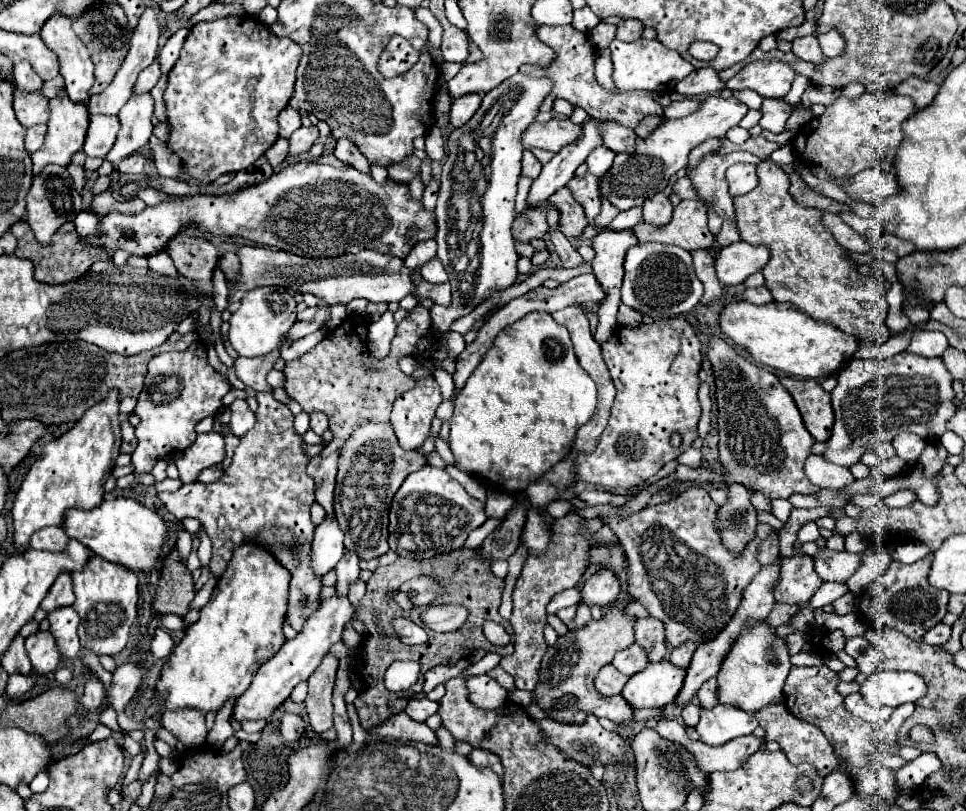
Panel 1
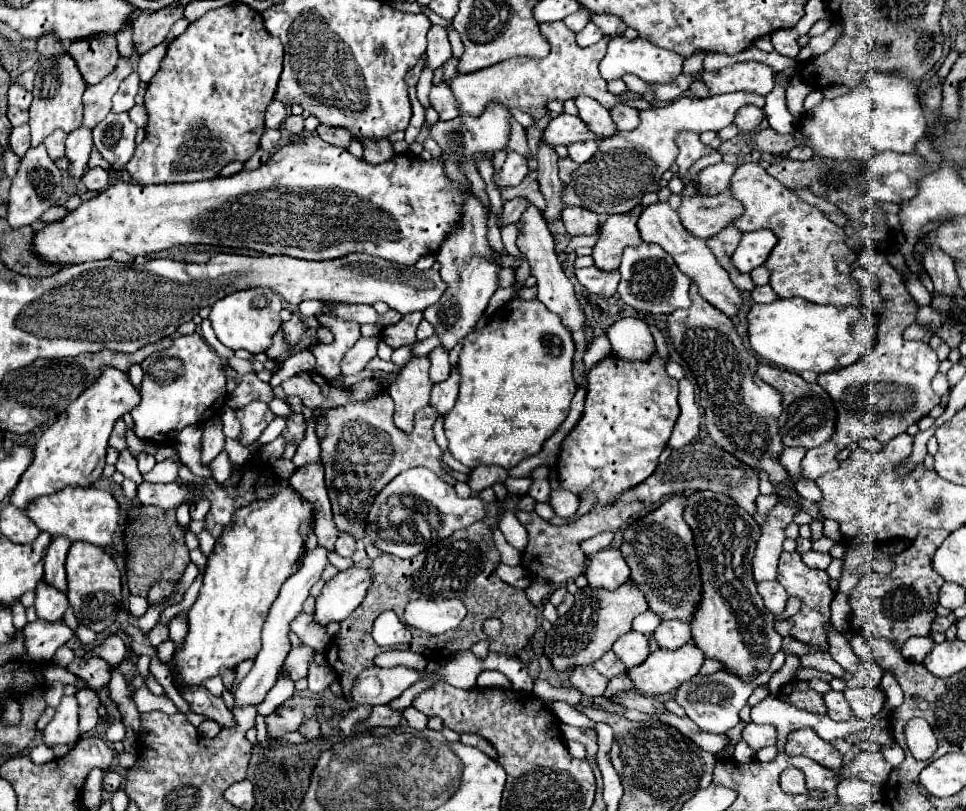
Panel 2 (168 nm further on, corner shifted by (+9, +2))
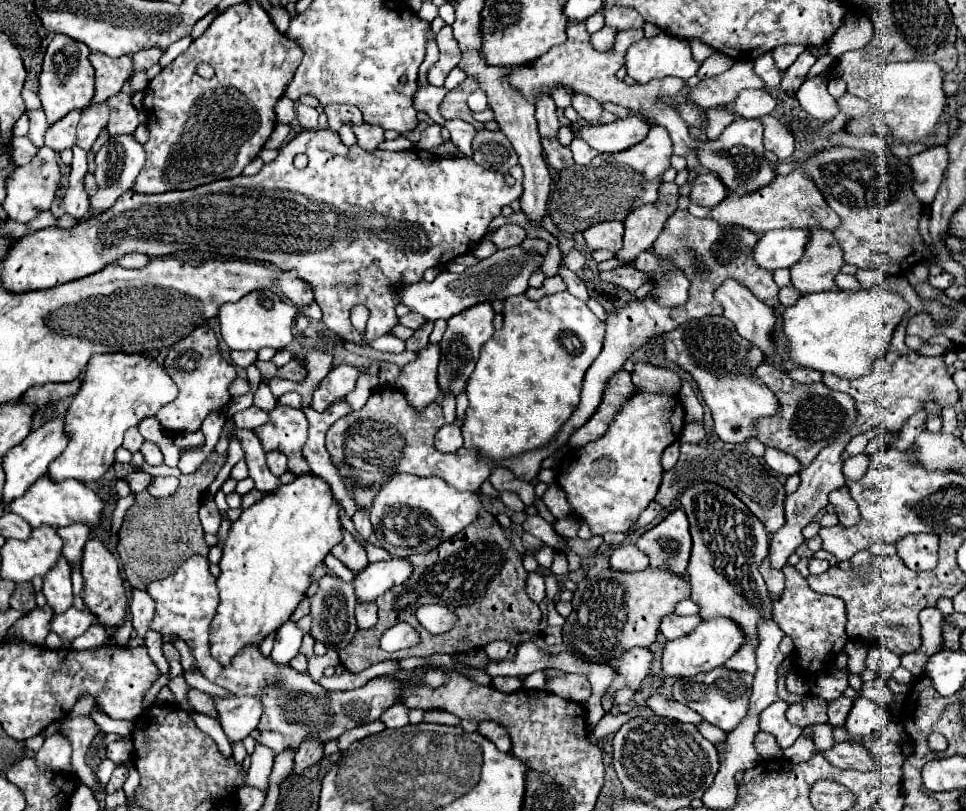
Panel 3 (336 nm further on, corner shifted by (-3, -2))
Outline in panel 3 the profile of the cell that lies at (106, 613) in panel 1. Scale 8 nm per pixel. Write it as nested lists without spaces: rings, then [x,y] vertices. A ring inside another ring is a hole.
[[[90,538],[84,546],[82,578],[84,578],[84,590],[80,596],[86,604],[86,608],[96,616],[96,620],[104,628],[118,628],[126,620],[126,610],[128,610],[126,586],[124,586],[124,580],[120,576],[120,568],[118,568],[116,558],[98,538]]]

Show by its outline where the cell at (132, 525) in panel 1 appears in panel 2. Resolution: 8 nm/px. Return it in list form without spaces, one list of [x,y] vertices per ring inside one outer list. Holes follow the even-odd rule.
[[[64,488],[56,494],[50,494],[48,498],[36,498],[32,506],[26,510],[28,518],[36,522],[36,526],[44,532],[50,532],[52,536],[68,536],[72,542],[84,540],[96,546],[110,546],[112,544],[112,534],[116,532],[120,524],[120,510],[118,502],[110,492],[96,490],[96,488]]]

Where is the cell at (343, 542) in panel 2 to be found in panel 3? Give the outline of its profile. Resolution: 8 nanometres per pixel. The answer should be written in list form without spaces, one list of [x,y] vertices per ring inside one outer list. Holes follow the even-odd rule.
[[[358,510],[354,516],[354,528],[360,540],[366,540],[372,534],[372,524],[370,524],[370,512],[368,510]]]

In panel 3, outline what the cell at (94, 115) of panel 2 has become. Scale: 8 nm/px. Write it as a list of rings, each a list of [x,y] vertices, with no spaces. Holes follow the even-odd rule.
[[[100,102],[84,110],[78,124],[78,146],[84,150],[90,150],[96,138],[100,136],[100,132],[106,128],[108,118],[110,118],[108,102]]]

